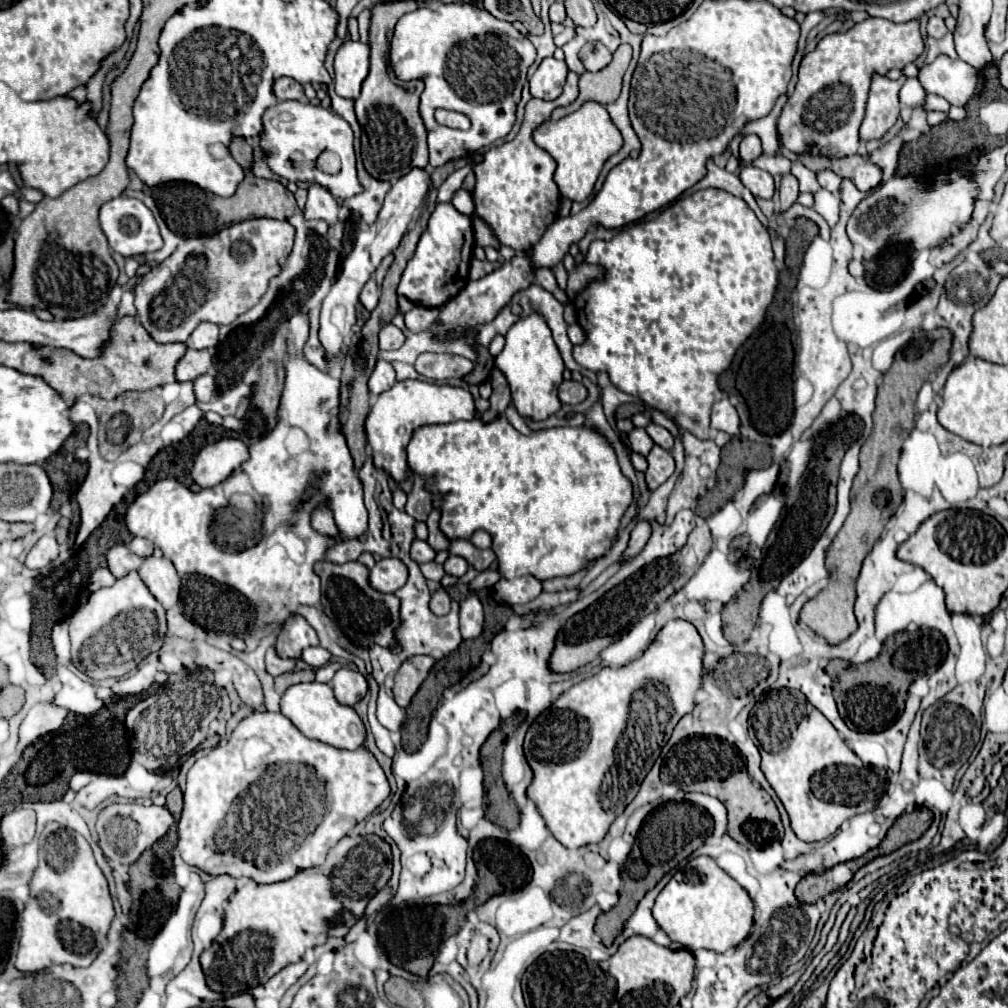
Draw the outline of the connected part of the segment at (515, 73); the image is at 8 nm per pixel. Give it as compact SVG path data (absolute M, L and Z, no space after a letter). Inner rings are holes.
M439 2L433 8L421 6L399 18L389 62L399 80L425 82L419 114L427 128L429 164L437 168L449 160L471 156L511 132L521 90L527 82L527 68L535 62L535 46L513 24L497 20L485 8L469 2ZM437 108L467 114L471 128L463 132L437 124L433 116Z

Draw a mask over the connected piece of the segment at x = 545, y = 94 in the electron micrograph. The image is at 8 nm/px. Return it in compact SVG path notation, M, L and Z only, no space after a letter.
M545 58L537 72L531 76L529 86L531 86L531 96L541 98L541 100L555 100L561 96L565 80L567 80L567 64L565 60L555 60L555 58Z

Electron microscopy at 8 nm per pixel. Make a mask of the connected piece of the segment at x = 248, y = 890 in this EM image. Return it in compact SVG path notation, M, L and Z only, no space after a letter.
M375 834L345 836L331 848L327 860L321 866L307 868L291 880L275 884L257 884L249 878L237 884L237 890L225 902L225 922L221 934L215 938L209 950L199 958L207 986L225 996L237 996L251 988L265 984L287 964L299 962L305 950L323 944L329 936L345 936L349 928L363 916L367 902L387 884L391 878L391 848Z

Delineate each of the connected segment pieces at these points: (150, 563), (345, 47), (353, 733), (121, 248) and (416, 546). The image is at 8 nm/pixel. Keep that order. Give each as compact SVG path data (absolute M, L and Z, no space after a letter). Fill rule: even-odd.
M147 556L141 564L139 572L141 580L149 588L149 592L161 604L177 604L179 602L179 574L173 564L163 556Z
M345 40L335 54L335 92L341 98L357 100L369 72L369 46Z
M301 682L293 684L285 690L281 698L281 712L307 736L313 740L321 740L325 744L331 744L335 748L343 750L355 750L365 742L365 726L357 712L347 706L339 704L333 696L333 690L329 684L321 682Z
M119 196L119 198L105 202L101 206L101 212L99 212L99 224L101 224L103 234L109 240L109 248L113 252L125 256L125 258L157 252L163 246L159 226L155 222L151 210L141 200L135 200L135 198L129 198L129 196Z
M415 540L411 544L411 558L415 562L431 562L435 558L435 550L425 542L425 540Z

